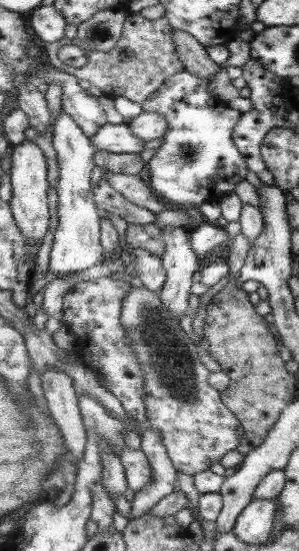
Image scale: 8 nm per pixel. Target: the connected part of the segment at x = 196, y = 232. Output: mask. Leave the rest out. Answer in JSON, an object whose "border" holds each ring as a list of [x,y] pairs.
{"border":[[[208,221],[192,227],[190,236],[192,247],[201,261],[207,259],[213,250],[227,247],[231,240],[225,229]]]}

